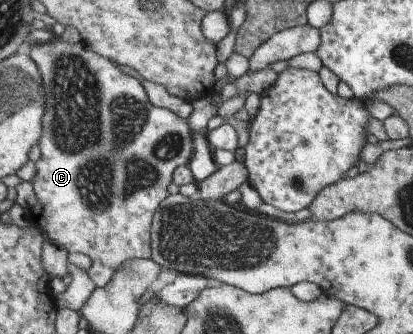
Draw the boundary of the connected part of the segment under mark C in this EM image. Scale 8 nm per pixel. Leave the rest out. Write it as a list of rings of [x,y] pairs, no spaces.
[[[59,38],[52,41],[51,44],[34,44],[30,50],[30,55],[38,68],[42,71],[43,83],[46,85],[46,119],[43,120],[45,135],[42,137],[39,148],[41,156],[34,163],[36,165],[36,176],[33,180],[34,190],[39,197],[38,216],[41,223],[41,229],[57,247],[64,248],[68,252],[78,252],[88,255],[93,261],[93,267],[89,270],[89,277],[96,283],[99,288],[104,288],[116,271],[126,262],[134,259],[151,260],[153,258],[153,248],[151,235],[153,234],[153,220],[167,198],[168,185],[173,182],[173,176],[176,174],[178,167],[190,164],[192,153],[195,151],[195,137],[192,137],[192,129],[188,121],[171,111],[170,109],[158,108],[150,102],[146,89],[142,81],[136,77],[126,75],[114,61],[94,53],[94,51],[83,42],[80,44],[65,43]]]

